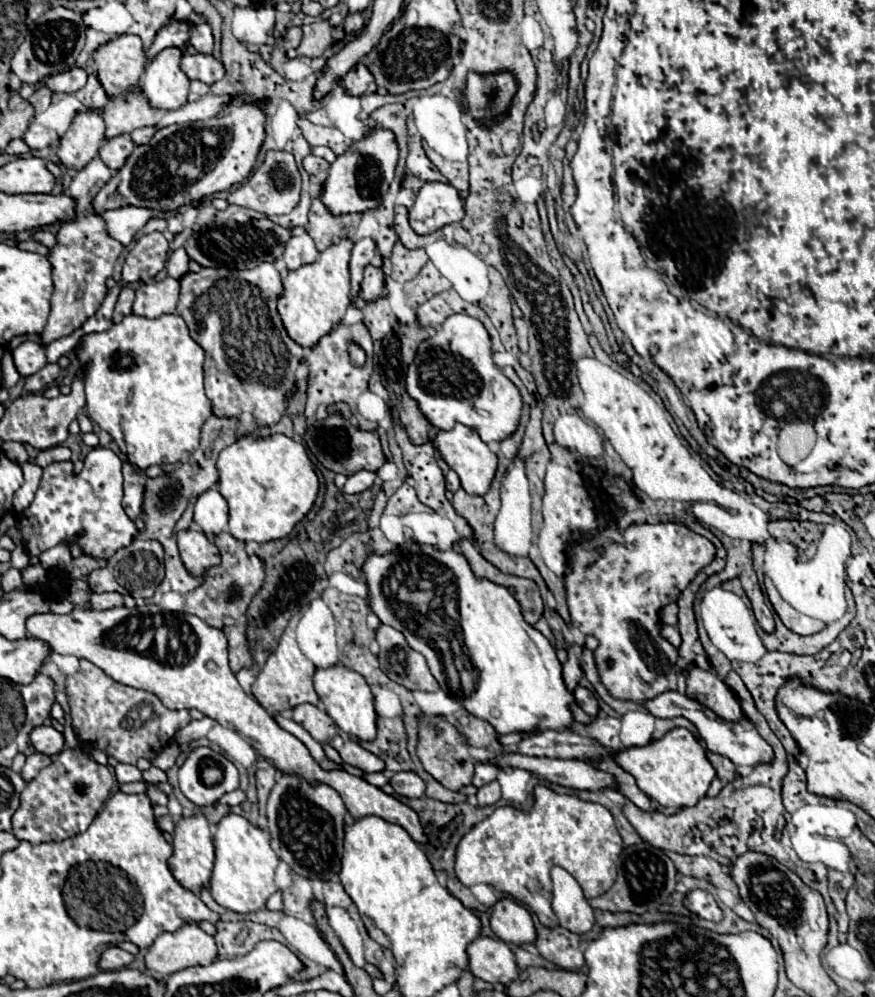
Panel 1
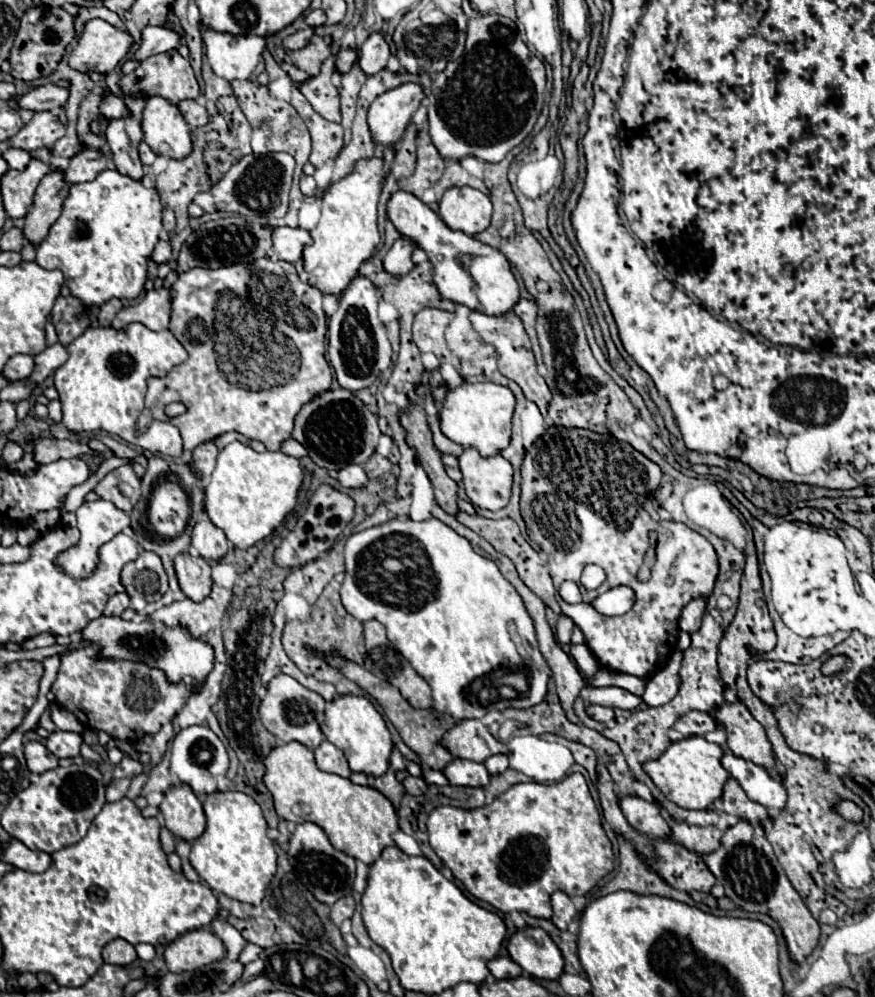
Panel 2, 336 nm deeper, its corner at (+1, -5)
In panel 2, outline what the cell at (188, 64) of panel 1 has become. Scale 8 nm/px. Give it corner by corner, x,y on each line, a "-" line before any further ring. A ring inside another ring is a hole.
177,49
147,57
145,61
139,63
139,67
133,73
121,77
119,87
121,87
123,95
143,93
145,97
163,97
173,105
177,105
183,99
197,99
199,97
199,85
195,81
195,75
193,75
193,69
189,65
189,59
181,57

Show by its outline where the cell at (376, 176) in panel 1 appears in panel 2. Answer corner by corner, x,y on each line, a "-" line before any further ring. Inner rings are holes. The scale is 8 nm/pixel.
403,83
381,93
371,103
367,117
375,141
383,147
395,147
395,143
403,139
405,127
411,115
419,109
423,97
425,93
419,83

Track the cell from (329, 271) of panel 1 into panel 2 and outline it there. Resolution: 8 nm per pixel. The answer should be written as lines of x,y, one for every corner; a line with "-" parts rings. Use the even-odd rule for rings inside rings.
383,157
359,159
347,177
325,189
321,199
321,219
311,231
315,243
303,249
305,271
311,273
309,283
321,293
341,293
379,245
381,237
377,229
377,201
385,175

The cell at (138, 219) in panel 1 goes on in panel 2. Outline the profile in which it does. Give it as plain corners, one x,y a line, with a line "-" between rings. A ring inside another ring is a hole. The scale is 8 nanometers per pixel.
105,169
93,181
69,187
59,219
37,249
37,263
43,269
61,269
71,295
85,307
99,307
113,297
133,301
141,295
147,281
147,263
159,241
161,211
163,203
155,189
145,189
139,181
125,177
119,171

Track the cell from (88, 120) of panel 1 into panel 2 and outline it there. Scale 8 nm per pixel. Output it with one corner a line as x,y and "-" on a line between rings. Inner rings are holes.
51,171
45,175
35,191
35,201
31,211
25,215
23,237
27,243
37,247
49,233
51,225
59,217
63,207
63,195
67,195
69,183
63,183
61,171

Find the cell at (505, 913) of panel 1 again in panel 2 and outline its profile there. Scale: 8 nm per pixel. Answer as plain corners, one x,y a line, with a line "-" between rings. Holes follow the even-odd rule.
539,927
519,929
509,939
507,951
531,977
559,981
563,975
563,955
555,943
551,943
551,937
545,931
539,931

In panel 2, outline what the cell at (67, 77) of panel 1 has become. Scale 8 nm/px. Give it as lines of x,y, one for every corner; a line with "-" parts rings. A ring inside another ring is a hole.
47,83
47,85
39,85
27,91
19,99
19,107
31,109
31,111
51,111
55,107
61,107
65,101
67,101
67,89

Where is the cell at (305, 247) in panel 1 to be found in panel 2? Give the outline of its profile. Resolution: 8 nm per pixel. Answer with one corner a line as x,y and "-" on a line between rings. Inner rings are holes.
275,227
273,229
273,249
279,259
287,263
295,263
301,259
301,253
307,245
311,245
313,239
309,231
297,227

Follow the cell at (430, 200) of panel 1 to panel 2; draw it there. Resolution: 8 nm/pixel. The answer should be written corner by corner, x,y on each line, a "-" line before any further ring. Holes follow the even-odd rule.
453,187
449,189
441,203
439,215
451,227
459,229
467,235
477,235
491,225
493,205
489,195
473,189
473,187

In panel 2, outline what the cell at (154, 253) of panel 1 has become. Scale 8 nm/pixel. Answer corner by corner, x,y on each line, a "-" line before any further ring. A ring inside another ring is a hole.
159,241
159,243
155,245
155,251
153,251
151,259
153,259
155,263
167,263
167,261
171,259
171,245
169,245
167,241

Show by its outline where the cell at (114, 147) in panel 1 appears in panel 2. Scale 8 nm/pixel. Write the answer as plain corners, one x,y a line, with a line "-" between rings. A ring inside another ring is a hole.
81,149
75,157
69,159
67,169
63,169
63,179
67,183
91,181
99,171
105,171
107,167
111,167
111,153

